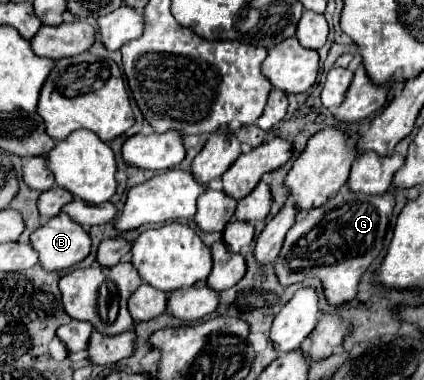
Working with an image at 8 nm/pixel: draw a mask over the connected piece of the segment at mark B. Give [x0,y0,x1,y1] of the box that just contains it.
[31,212,91,270]

